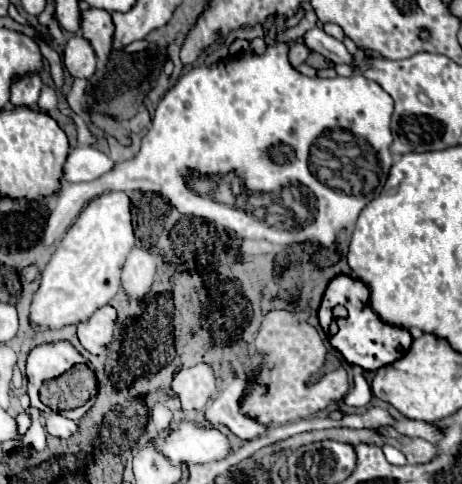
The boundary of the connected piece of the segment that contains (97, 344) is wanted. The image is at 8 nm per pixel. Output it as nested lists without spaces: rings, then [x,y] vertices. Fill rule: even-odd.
[[[104,306],[92,314],[92,318],[84,324],[78,324],[78,340],[90,354],[102,354],[106,344],[112,342],[116,322],[116,310],[112,306]]]

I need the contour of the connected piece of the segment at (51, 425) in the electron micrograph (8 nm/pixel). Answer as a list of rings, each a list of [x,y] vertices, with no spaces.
[[[54,412],[52,416],[48,416],[46,420],[46,432],[50,436],[56,438],[68,438],[78,431],[78,422],[73,420],[66,420],[62,418],[58,412]]]

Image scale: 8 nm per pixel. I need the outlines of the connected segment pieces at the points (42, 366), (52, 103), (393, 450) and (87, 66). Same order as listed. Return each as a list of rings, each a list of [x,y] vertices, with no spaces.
[[[68,342],[58,344],[42,344],[34,348],[26,362],[26,374],[28,374],[28,396],[32,400],[32,406],[38,406],[38,390],[48,378],[58,378],[64,374],[64,370],[70,370],[72,366],[84,362],[90,366],[86,358],[82,358]]]
[[[44,86],[44,88],[42,88],[42,92],[40,92],[38,106],[40,106],[44,112],[48,112],[48,110],[56,108],[56,106],[58,106],[56,91],[52,90],[50,86]]]
[[[384,444],[384,456],[386,456],[386,460],[390,462],[390,464],[396,464],[396,466],[404,466],[406,464],[406,458],[404,458],[404,454],[396,448],[396,446],[392,446],[392,444]]]
[[[72,36],[64,48],[64,66],[74,78],[90,78],[96,70],[92,46],[82,36]]]

